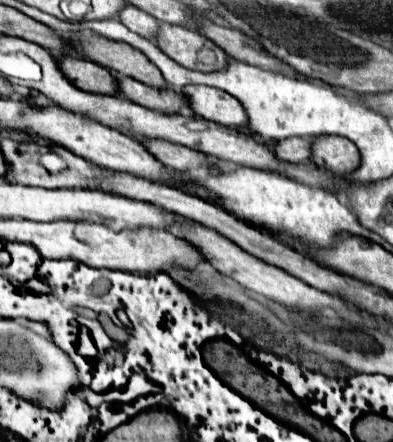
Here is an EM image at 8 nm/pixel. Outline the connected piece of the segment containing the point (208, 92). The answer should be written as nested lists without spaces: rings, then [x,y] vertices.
[[[185,86],[181,92],[187,94],[191,110],[203,116],[205,120],[211,120],[229,128],[247,126],[245,108],[235,96],[229,96],[227,92],[221,92],[209,86]]]

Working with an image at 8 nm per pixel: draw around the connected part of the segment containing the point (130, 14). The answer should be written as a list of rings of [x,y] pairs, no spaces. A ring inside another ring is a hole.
[[[129,4],[129,8],[125,8],[125,10],[119,14],[119,20],[121,20],[127,28],[131,28],[133,32],[137,32],[137,34],[141,34],[141,36],[145,36],[145,38],[149,38],[149,40],[153,40],[153,38],[157,36],[157,32],[159,32],[159,22],[153,20],[153,16],[149,16],[147,12],[139,10],[139,8],[133,6],[133,4]]]

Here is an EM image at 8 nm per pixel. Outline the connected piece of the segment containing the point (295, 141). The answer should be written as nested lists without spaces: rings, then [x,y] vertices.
[[[285,138],[285,140],[279,140],[279,144],[275,146],[277,158],[285,162],[295,162],[295,164],[307,162],[309,152],[313,152],[313,142],[307,138]]]

